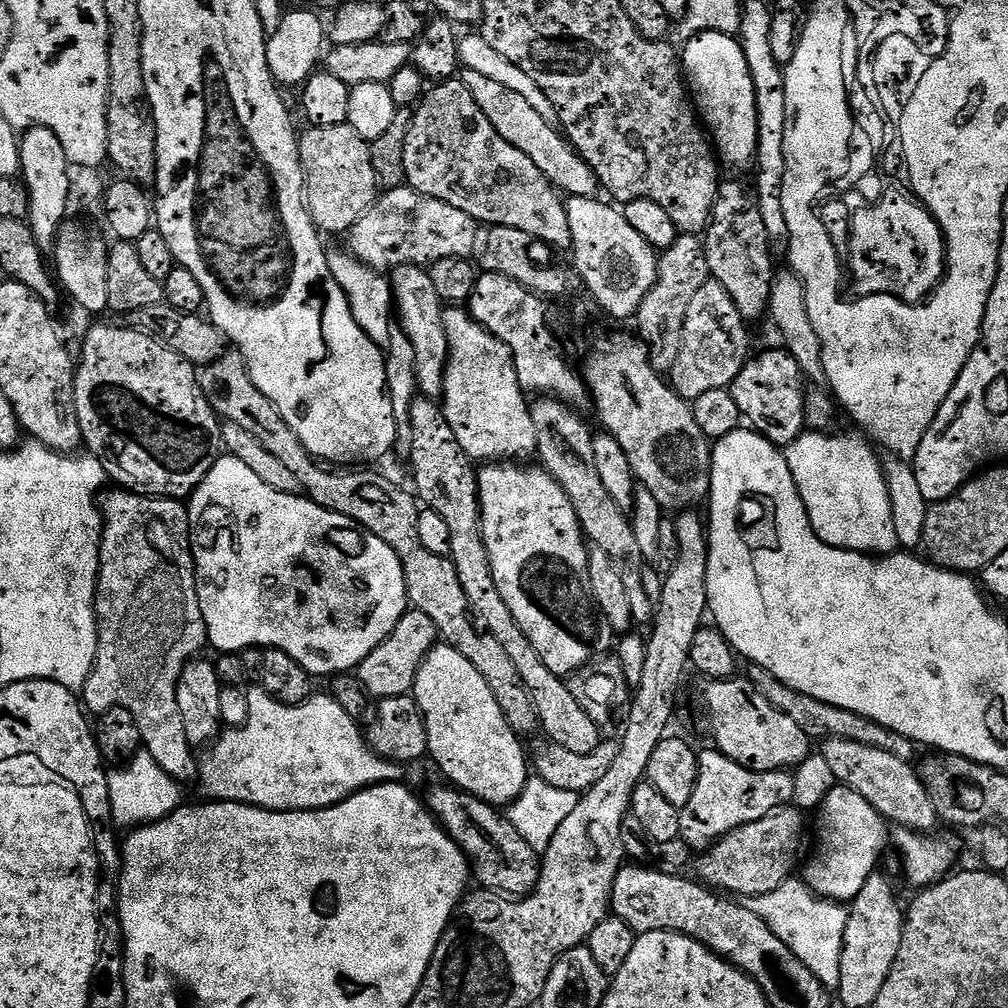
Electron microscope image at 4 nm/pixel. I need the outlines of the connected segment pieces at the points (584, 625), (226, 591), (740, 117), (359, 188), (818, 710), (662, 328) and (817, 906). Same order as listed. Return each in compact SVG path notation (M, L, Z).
M488 462L479 469L476 481L478 482L478 494L480 495L480 525L482 526L482 538L484 539L484 545L486 546L486 554L490 554L490 570L492 571L492 577L494 578L494 586L498 586L498 594L502 594L502 602L506 602L506 606L510 606L510 614L514 614L514 622L518 622L518 626L522 626L522 634L526 634L526 638L530 638L530 646L534 646L534 650L538 650L538 654L542 658L542 662L546 662L546 666L550 666L550 670L554 675L561 678L571 677L573 674L580 671L582 668L589 667L590 662L595 656L600 656L604 651L611 649L614 644L614 633L612 627L608 625L607 620L600 611L598 611L594 598L592 597L592 587L590 586L590 574L588 573L588 553L590 551L589 545L586 543L586 537L584 532L580 529L580 522L578 520L578 514L574 510L574 506L570 502L570 498L566 494L566 490L562 490L562 486L555 478L551 476L548 471L542 466L535 466L536 468L524 468L528 466L521 466L516 462Z
M227 454L221 455L210 470L210 474L206 474L204 481L192 493L187 506L192 535L192 557L196 563L198 606L206 622L208 643L213 649L217 648L217 653L240 654L245 648L263 650L277 648L290 654L290 658L294 658L294 662L298 662L298 666L306 669L313 678L320 678L320 676L332 678L337 674L348 674L355 670L366 658L366 654L370 654L370 650L380 645L394 630L394 626L398 626L402 614L409 611L402 562L398 554L394 554L394 550L390 550L390 546L382 542L382 538L370 534L365 528L361 528L342 514L334 514L330 510L319 508L315 502L303 495L279 492L274 490L274 486L266 486L266 482L262 482L262 478L258 478L258 474L254 474L254 470L246 466L246 462L238 462L238 458Z
M697 32L687 37L688 44L682 48L682 71L686 87L694 97L694 107L710 137L715 155L732 168L744 168L756 159L758 146L757 110L754 102L754 84L750 78L750 68L746 66L746 56L736 36L727 36L725 32Z
M348 123L342 126L308 126L299 133L300 162L304 171L304 195L308 212L321 233L347 233L378 199L370 144Z
M749 667L746 676L756 684L756 690L769 700L770 706L787 715L799 729L804 730L813 741L823 742L833 738L846 738L850 742L862 742L862 746L874 746L878 750L886 750L898 758L911 761L912 755L918 751L917 745L908 740L902 732L883 728L878 722L862 718L862 714L854 714L854 710L842 710L838 706L830 706L826 702L818 702L818 698L810 698L810 694L796 692L786 686L778 678L774 678L765 668Z
M696 234L677 235L674 246L659 253L656 265L658 274L650 294L642 298L642 306L637 310L634 324L640 327L639 339L648 347L648 357L654 370L661 374L671 373L674 362L682 350L682 334L686 326L686 310L698 295L698 290L710 279L706 266L704 241Z
M789 878L778 886L778 890L770 890L770 894L750 896L746 900L750 910L798 954L798 962L822 982L830 990L839 989L842 978L842 942L846 934L846 922L849 909L843 903L825 900L808 889L808 885L800 878Z

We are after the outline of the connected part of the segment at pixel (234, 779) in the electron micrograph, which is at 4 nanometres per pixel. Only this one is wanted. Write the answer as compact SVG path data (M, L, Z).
M259 686L249 687L248 694L248 717L241 728L228 728L221 731L216 737L216 743L211 745L203 753L198 764L198 780L204 783L204 792L209 801L219 802L221 800L232 800L236 804L249 804L255 808L265 808L271 812L312 812L316 808L329 808L346 798L350 798L355 792L360 792L363 788L373 788L375 784L391 784L405 779L405 769L401 765L386 760L379 756L368 744L365 733L358 725L357 717L351 716L348 711L341 706L331 694L314 694L305 704L283 704L274 699L269 692L265 692Z

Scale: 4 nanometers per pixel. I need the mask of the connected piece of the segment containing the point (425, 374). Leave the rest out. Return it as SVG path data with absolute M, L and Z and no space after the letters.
M403 264L393 268L390 272L390 283L398 327L409 339L414 350L419 395L439 401L444 395L444 371L448 365L448 343L444 329L445 305L438 298L434 285L430 283L427 267L419 264Z

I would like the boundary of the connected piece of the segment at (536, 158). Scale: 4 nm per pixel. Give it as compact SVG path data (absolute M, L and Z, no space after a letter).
M464 68L458 78L466 86L466 90L470 90L474 102L478 102L482 114L490 118L490 126L494 126L494 130L498 130L498 134L502 134L502 138L506 138L510 146L522 150L522 154L526 154L526 158L530 158L530 162L534 162L534 166L538 166L538 170L546 174L557 192L568 196L597 195L596 171L576 153L576 149L562 135L561 129L553 121L542 118L542 114L538 114L538 110L534 110L534 106L530 106L530 102L526 102L522 94L514 94L514 90L506 90L506 86L469 68Z

